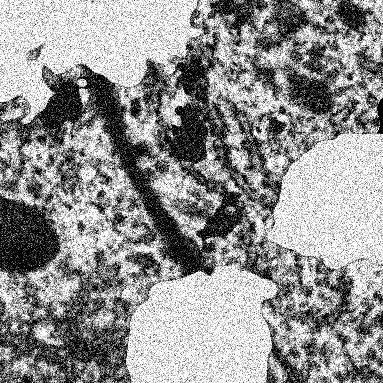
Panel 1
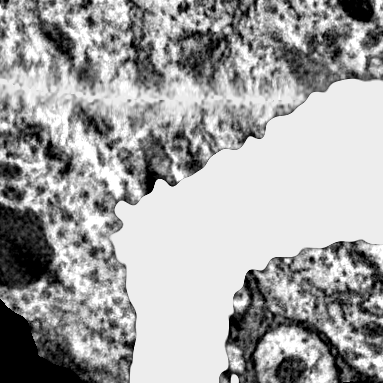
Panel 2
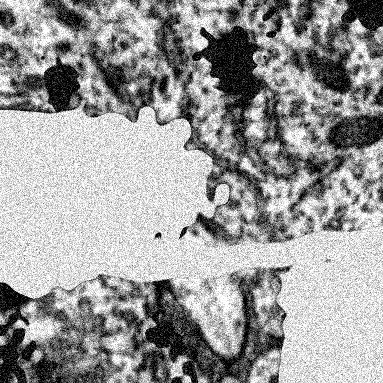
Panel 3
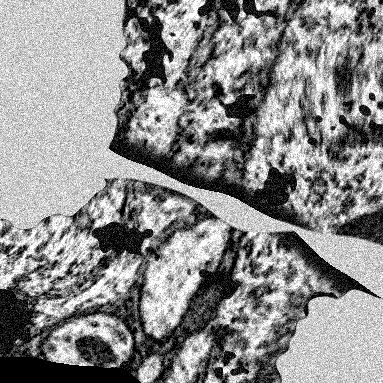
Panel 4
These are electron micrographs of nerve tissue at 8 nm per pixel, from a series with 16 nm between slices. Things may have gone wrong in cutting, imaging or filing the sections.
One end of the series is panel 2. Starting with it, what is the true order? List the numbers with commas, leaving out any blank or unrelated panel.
2, 3, 1, 4

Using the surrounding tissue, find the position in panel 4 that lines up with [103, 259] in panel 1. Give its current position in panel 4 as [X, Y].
[302, 282]

